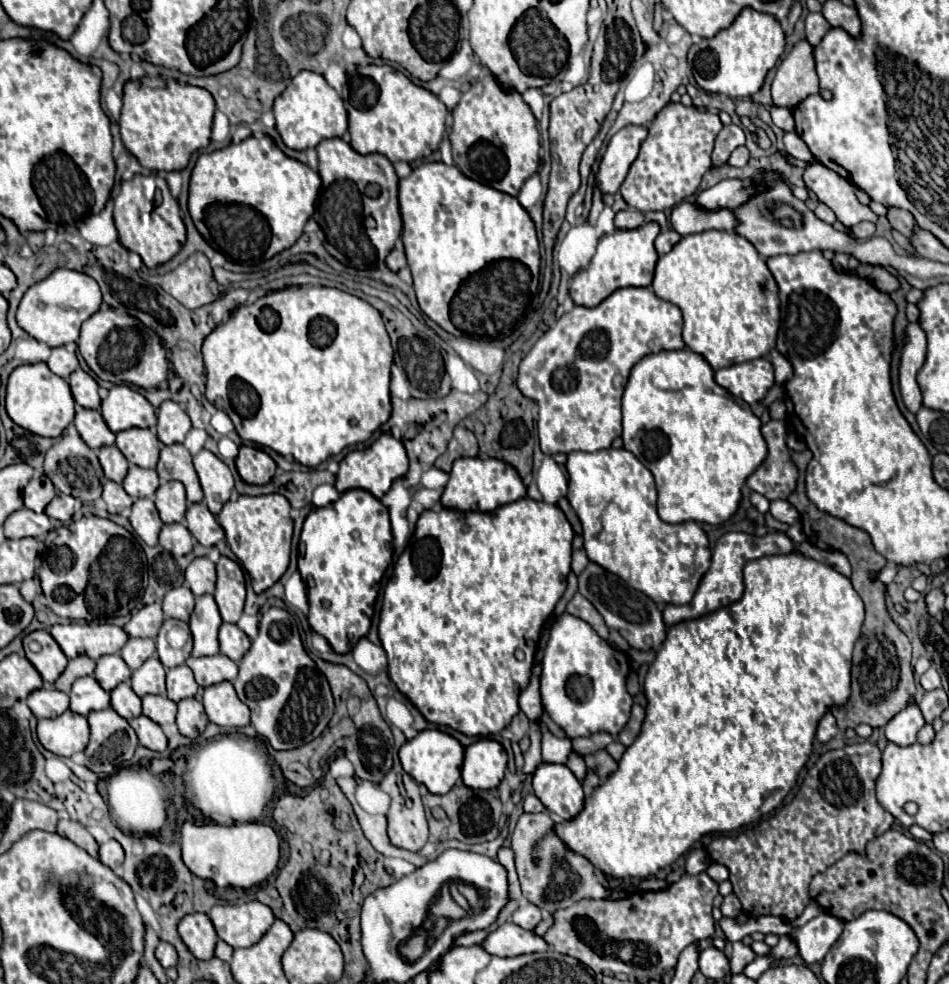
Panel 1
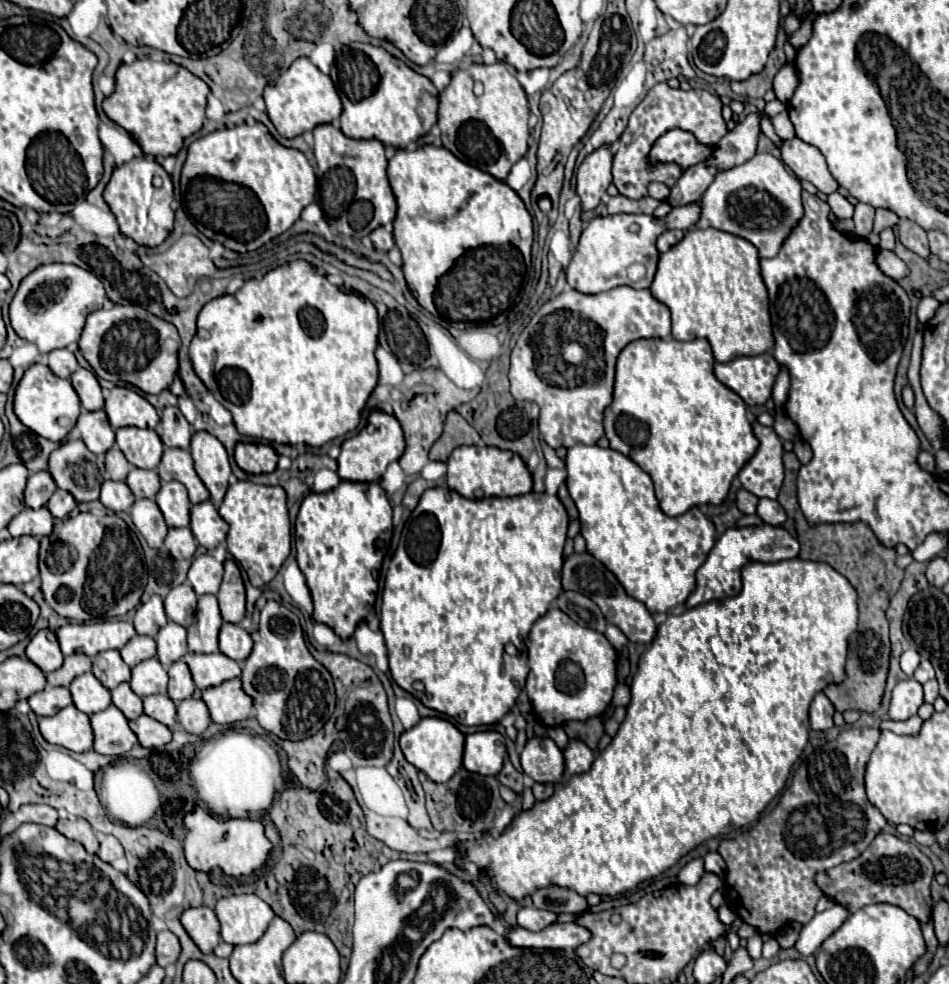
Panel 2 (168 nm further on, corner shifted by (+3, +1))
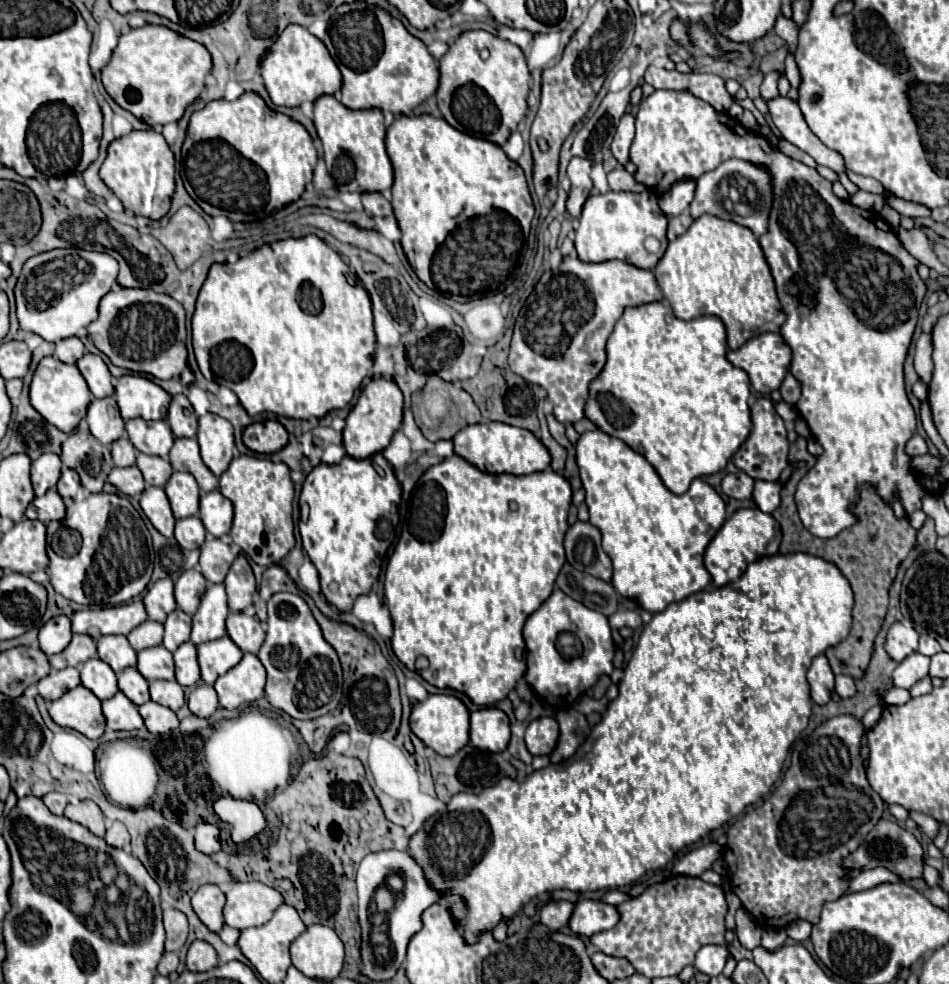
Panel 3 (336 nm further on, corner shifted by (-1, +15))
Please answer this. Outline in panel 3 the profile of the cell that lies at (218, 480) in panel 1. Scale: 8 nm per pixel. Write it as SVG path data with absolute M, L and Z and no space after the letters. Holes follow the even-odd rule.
M206 413L198 421L196 441L200 443L202 461L216 477L220 477L234 457L232 425L214 413Z

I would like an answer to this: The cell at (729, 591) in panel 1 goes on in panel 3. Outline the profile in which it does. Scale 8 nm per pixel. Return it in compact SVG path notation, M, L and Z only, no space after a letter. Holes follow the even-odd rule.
M738 509L730 519L724 521L714 539L708 543L704 553L704 565L712 575L712 583L716 587L722 587L738 579L746 571L746 567L752 561L756 561L756 557L776 555L778 545L780 545L780 525L772 515L762 513L760 509Z

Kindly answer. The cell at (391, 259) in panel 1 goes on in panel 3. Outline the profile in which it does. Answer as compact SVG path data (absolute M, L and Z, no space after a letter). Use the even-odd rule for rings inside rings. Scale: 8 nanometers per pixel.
M364 193L362 205L370 217L390 217L392 205L382 193Z

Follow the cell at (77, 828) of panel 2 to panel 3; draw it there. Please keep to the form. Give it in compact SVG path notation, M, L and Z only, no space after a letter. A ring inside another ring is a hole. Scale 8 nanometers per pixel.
M78 801L78 803L70 803L64 809L64 815L70 821L76 821L84 827L88 827L94 835L104 837L104 815L100 811L100 807L94 801Z

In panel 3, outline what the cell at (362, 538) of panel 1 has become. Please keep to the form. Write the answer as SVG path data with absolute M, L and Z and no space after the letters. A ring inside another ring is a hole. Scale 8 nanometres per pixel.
M380 453L372 461L346 455L338 465L320 463L314 467L304 481L300 497L310 507L308 521L300 525L302 547L318 569L322 593L340 611L350 611L354 601L376 583L384 555L394 539L400 505L400 487L394 471ZM376 467L382 467L382 477Z

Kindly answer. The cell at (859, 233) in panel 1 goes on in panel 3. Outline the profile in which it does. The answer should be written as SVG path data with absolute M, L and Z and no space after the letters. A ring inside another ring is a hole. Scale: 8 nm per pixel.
M847 170L846 174L852 183L856 183L856 185L858 185L858 189L868 191L868 193L876 193L876 195L882 195L882 193L884 193L884 187L882 187L876 179L862 177L862 175L858 175L850 170Z

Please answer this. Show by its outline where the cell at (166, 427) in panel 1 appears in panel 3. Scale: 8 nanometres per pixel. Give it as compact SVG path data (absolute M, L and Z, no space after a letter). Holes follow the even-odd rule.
M174 395L170 401L168 423L176 437L196 437L198 417L186 395Z

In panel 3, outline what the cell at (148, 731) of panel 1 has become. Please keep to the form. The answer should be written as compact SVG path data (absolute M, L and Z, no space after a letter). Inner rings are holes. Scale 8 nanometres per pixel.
M148 701L144 705L138 707L146 727L150 733L160 735L161 737L168 737L172 733L172 729L178 727L178 717L174 711L170 711L164 705L158 705L154 701Z

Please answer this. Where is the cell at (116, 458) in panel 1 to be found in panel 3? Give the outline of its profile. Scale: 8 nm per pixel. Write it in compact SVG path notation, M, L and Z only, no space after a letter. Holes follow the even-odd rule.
M126 437L114 441L110 445L110 451L116 467L132 467L136 463L136 447Z

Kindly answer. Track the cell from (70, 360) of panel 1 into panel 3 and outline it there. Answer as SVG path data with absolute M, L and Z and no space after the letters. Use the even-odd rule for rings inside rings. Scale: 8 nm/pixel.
M68 337L56 343L56 351L54 357L60 359L62 363L78 363L78 359L84 355L84 345L78 337Z

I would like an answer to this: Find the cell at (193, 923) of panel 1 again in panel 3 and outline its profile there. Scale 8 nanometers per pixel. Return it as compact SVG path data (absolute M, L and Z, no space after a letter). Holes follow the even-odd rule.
M202 885L192 897L192 909L200 917L200 921L214 933L218 933L224 925L222 917L224 893L218 885Z

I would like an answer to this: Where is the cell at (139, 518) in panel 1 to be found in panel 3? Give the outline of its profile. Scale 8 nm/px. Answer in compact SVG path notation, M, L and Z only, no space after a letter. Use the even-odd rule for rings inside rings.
M146 487L140 495L140 507L144 515L150 519L150 523L162 533L164 537L174 535L174 517L168 505L168 497L162 487Z

